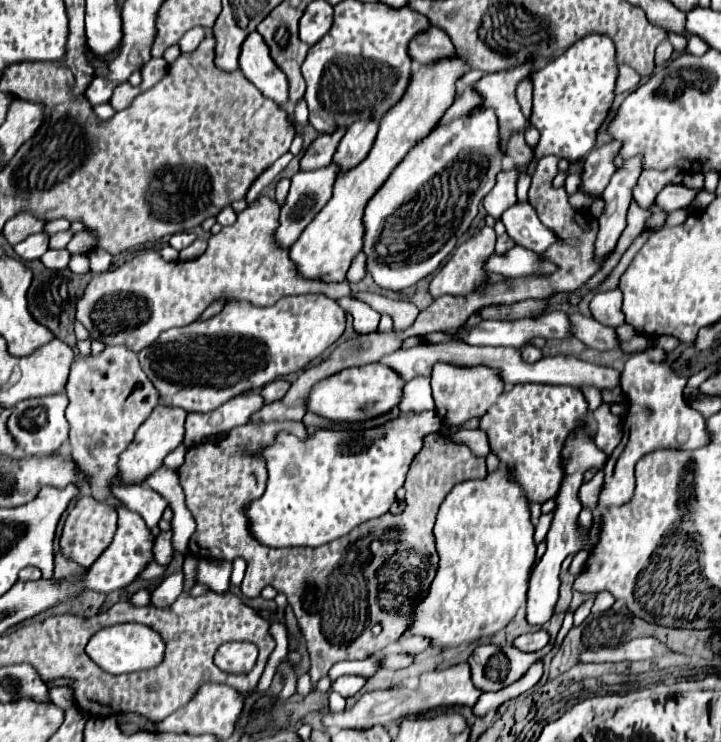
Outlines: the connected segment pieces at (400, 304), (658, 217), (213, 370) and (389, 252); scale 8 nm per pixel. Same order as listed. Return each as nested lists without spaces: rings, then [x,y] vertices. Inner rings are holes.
[[[358,293],[356,297],[366,301],[368,305],[372,305],[378,313],[388,313],[392,317],[392,321],[394,321],[396,331],[400,331],[406,325],[414,323],[414,319],[420,313],[416,309],[416,305],[412,305],[410,301],[404,301],[404,299],[388,299],[388,297],[376,295],[376,293]]]
[[[652,203],[652,205],[648,207],[648,211],[650,211],[650,219],[646,221],[646,229],[644,229],[644,231],[648,231],[648,229],[660,229],[660,227],[666,223],[668,213],[666,213],[662,207],[658,207],[656,203]]]
[[[326,295],[282,297],[270,307],[228,301],[212,319],[168,329],[154,345],[138,351],[138,361],[168,407],[208,413],[236,395],[304,369],[344,333],[344,325],[345,311]]]
[[[474,109],[468,115],[438,125],[428,137],[418,141],[390,173],[386,183],[368,201],[364,211],[364,253],[368,255],[368,271],[372,273],[376,285],[390,291],[402,291],[434,273],[438,265],[448,257],[448,253],[456,247],[458,237],[470,227],[472,219],[478,213],[478,203],[494,187],[496,175],[504,171],[502,159],[504,153],[498,151],[498,119],[494,117],[492,109]]]

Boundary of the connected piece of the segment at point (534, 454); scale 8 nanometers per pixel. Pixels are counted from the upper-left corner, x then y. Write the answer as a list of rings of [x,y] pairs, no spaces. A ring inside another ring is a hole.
[[[522,383],[498,397],[498,403],[480,419],[478,429],[488,433],[490,449],[500,463],[514,467],[514,477],[524,487],[528,501],[542,505],[556,497],[562,481],[560,451],[572,429],[586,421],[586,415],[588,405],[580,389],[570,385]]]

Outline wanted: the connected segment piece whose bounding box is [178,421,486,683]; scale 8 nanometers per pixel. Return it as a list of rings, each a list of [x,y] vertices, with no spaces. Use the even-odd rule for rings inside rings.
[[[276,421],[276,423],[246,423],[242,427],[232,429],[224,439],[216,443],[200,443],[188,449],[184,465],[178,469],[180,485],[186,493],[186,507],[192,511],[196,519],[196,531],[190,539],[190,551],[196,555],[196,545],[200,547],[200,555],[212,557],[212,559],[226,559],[234,561],[236,557],[242,557],[248,563],[246,577],[242,581],[242,593],[246,597],[258,597],[264,585],[272,585],[276,591],[284,593],[288,597],[288,603],[294,609],[294,615],[298,619],[298,625],[306,637],[306,649],[310,653],[310,677],[312,683],[318,683],[320,677],[328,675],[330,667],[338,661],[354,661],[354,659],[366,659],[390,643],[398,641],[406,629],[412,627],[412,613],[414,605],[420,603],[438,569],[438,555],[434,547],[434,519],[438,513],[440,503],[450,493],[450,489],[466,479],[482,479],[486,477],[486,459],[476,457],[470,453],[466,445],[454,443],[448,435],[434,433],[424,439],[422,451],[414,457],[410,471],[406,475],[406,509],[400,515],[382,515],[374,521],[366,521],[358,529],[352,529],[346,537],[340,537],[338,541],[332,541],[330,545],[320,547],[286,547],[286,549],[274,549],[268,545],[262,545],[254,541],[254,535],[248,529],[246,521],[246,507],[250,501],[258,499],[264,493],[266,485],[266,467],[260,457],[254,457],[250,453],[256,453],[270,445],[278,431],[288,431],[292,435],[304,433],[302,423],[298,421]],[[380,623],[382,631],[380,635],[372,633],[372,627]]]

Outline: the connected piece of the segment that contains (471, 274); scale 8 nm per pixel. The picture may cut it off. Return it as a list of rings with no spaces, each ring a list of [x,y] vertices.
[[[482,227],[478,235],[462,243],[446,265],[434,275],[430,295],[466,295],[484,283],[484,261],[494,253],[492,227]]]

